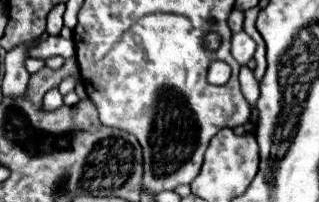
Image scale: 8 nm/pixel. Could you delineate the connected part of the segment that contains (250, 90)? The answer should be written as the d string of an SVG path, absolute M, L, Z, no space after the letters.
M242 67L242 69L240 69L240 85L242 85L242 93L244 93L246 101L248 101L250 107L252 107L250 123L256 123L256 119L258 119L256 101L258 101L258 97L260 97L260 89L258 89L258 81L256 81L254 73L252 73L248 67Z

